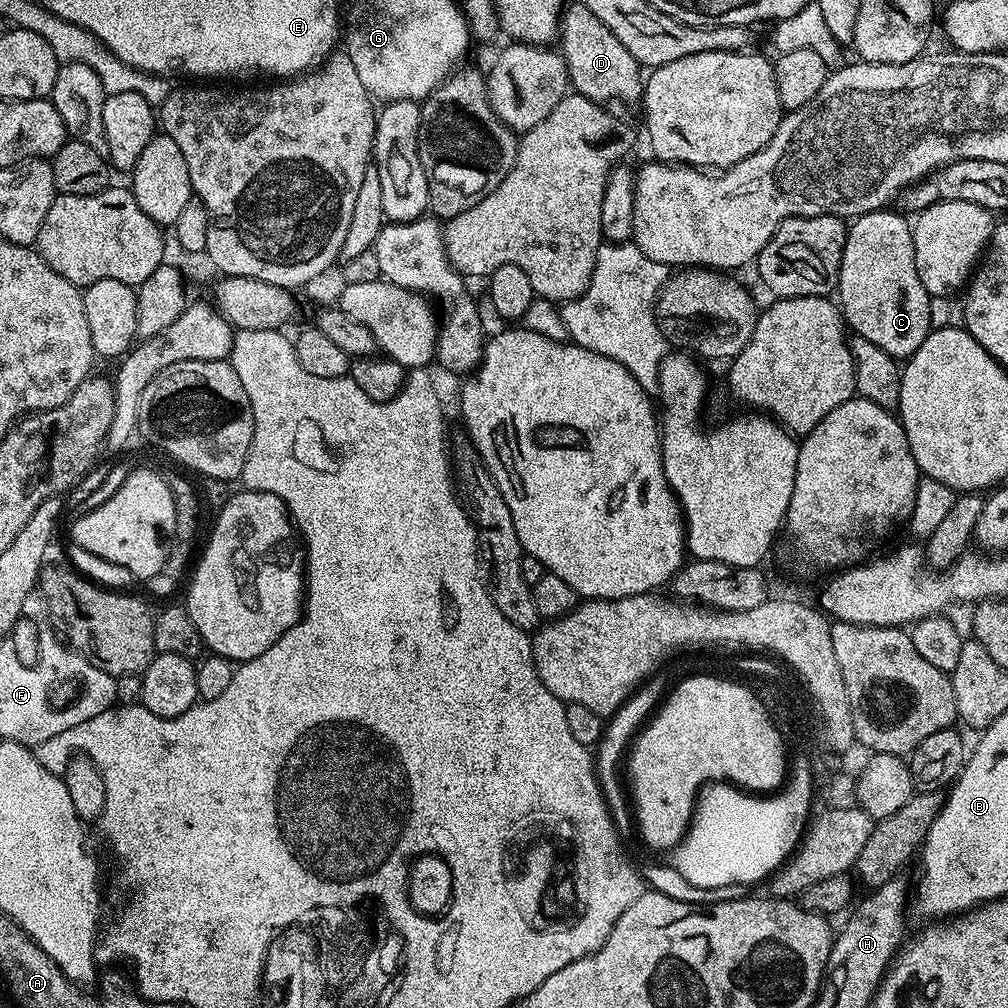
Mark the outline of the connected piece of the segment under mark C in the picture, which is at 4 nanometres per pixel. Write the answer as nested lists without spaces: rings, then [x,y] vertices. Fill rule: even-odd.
[[[881,210],[878,212],[867,212],[864,216],[857,216],[847,225],[848,233],[846,234],[846,242],[842,250],[842,262],[840,263],[840,277],[836,283],[836,292],[838,299],[838,307],[843,315],[845,325],[855,335],[866,338],[866,342],[874,342],[874,346],[879,346],[881,350],[886,350],[886,354],[890,354],[897,362],[907,361],[909,356],[913,356],[918,350],[918,346],[922,346],[922,342],[933,331],[930,322],[930,302],[932,297],[928,295],[926,286],[922,286],[922,278],[918,278],[918,270],[914,262],[914,238],[912,237],[912,224],[904,221],[898,213],[893,210]]]

